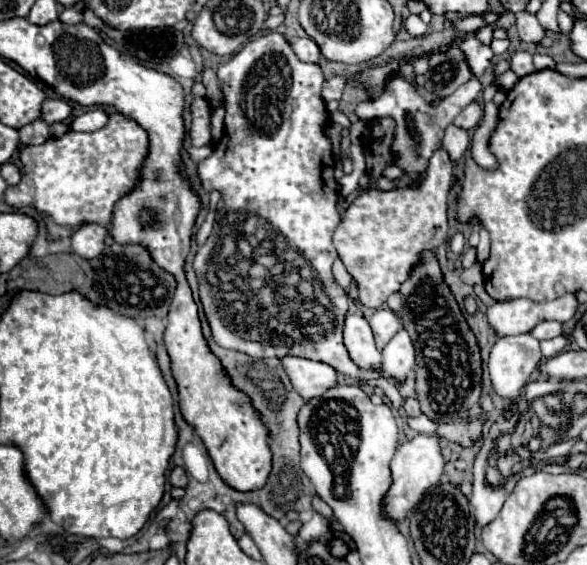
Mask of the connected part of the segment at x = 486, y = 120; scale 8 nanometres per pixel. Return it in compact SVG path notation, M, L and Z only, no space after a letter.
M489 84L483 90L483 100L485 100L485 116L481 120L481 124L475 128L473 132L473 140L471 140L471 154L473 160L487 170L495 170L497 168L497 160L495 156L489 152L489 136L493 134L497 122L499 122L499 108L491 102L493 94L497 92L495 84Z

